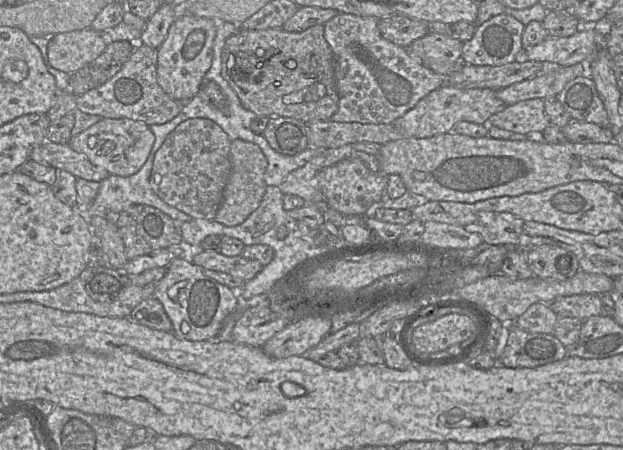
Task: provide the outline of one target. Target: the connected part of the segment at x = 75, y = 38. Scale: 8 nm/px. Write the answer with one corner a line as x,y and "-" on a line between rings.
92,28
60,33
49,38
48,60
54,69
72,74
95,60
106,46

